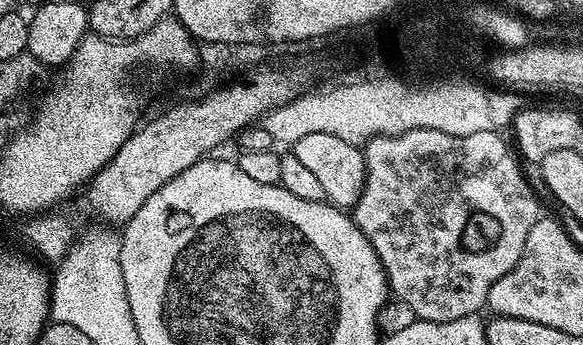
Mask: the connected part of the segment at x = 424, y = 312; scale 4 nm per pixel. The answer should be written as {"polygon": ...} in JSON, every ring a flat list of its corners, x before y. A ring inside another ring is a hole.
{"polygon":[[427,128,408,130,402,134,381,134,377,138,370,138,363,147,365,156,365,187,359,200,351,207,353,222,367,236,375,256,381,261,385,270,385,278,389,282,392,297,398,298,407,309,413,313,414,319,423,321,451,321,460,317,480,315,486,309,491,292,491,284,499,280,523,256,523,244,527,244,527,235,531,228,535,228,538,218,542,217,543,210,538,195,530,188,521,171,521,162,518,155,509,151,509,146,496,134,496,129,490,128,483,132,471,132,471,136,451,136,447,132,435,132]]}

